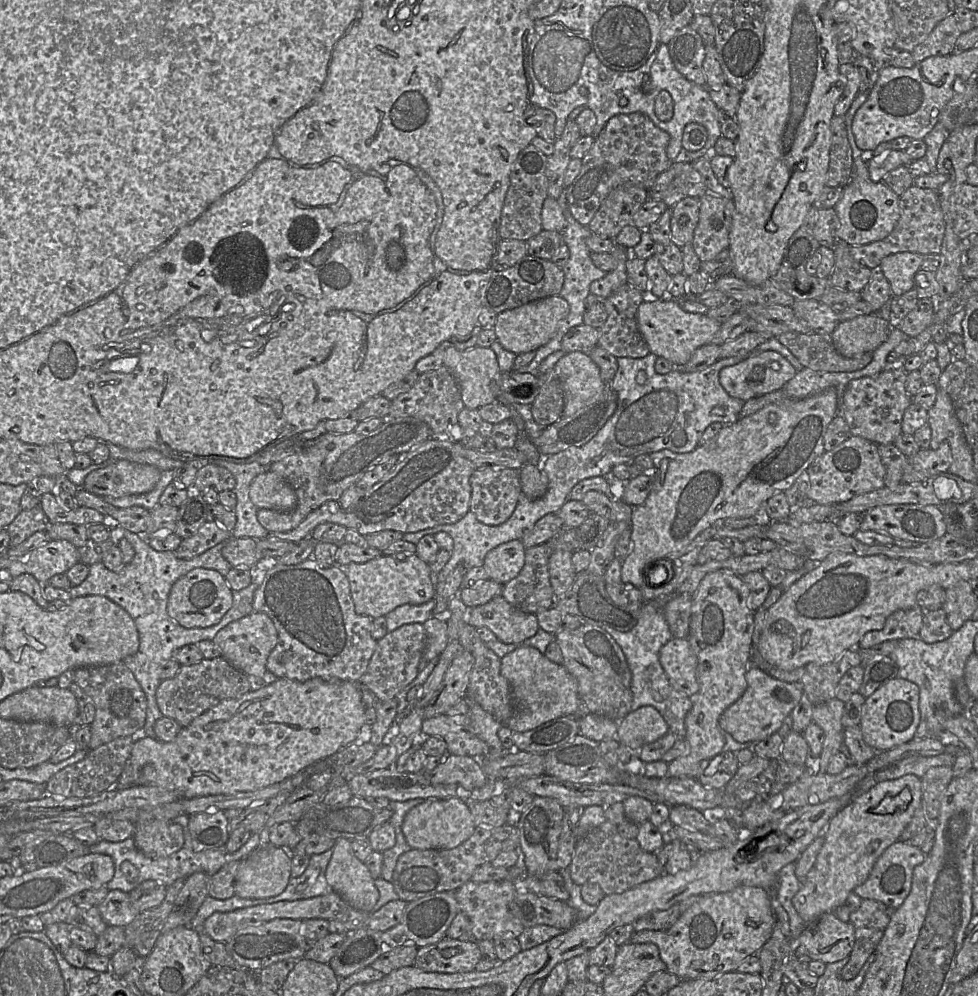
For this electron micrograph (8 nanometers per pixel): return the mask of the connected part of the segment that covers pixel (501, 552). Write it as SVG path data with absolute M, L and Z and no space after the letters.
M520 539L512 540L490 550L483 563L489 579L506 584L514 579L525 564L526 548Z

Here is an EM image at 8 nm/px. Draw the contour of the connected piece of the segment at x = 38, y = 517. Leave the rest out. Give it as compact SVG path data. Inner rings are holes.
M38 505L30 510L21 510L6 528L10 537L10 547L15 547L37 531L45 531L50 522Z

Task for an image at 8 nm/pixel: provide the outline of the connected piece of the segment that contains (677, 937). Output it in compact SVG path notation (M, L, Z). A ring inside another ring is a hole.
M738 886L729 892L700 896L701 899L682 913L670 928L634 932L630 938L630 942L635 944L655 944L661 960L666 965L666 971L681 980L714 979L724 973L735 971L747 957L757 955L770 939L776 923L770 894L761 887Z

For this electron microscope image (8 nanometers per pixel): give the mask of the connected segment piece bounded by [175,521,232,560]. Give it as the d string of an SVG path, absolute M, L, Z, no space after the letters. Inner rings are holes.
M207 521L193 536L182 539L175 554L180 559L192 559L231 537L232 532L219 523Z

